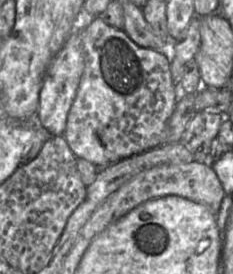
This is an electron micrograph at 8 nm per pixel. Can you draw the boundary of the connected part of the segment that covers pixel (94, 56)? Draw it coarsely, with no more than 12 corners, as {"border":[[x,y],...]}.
{"border":[[95,17],[63,134],[105,168],[167,144],[169,52]]}

